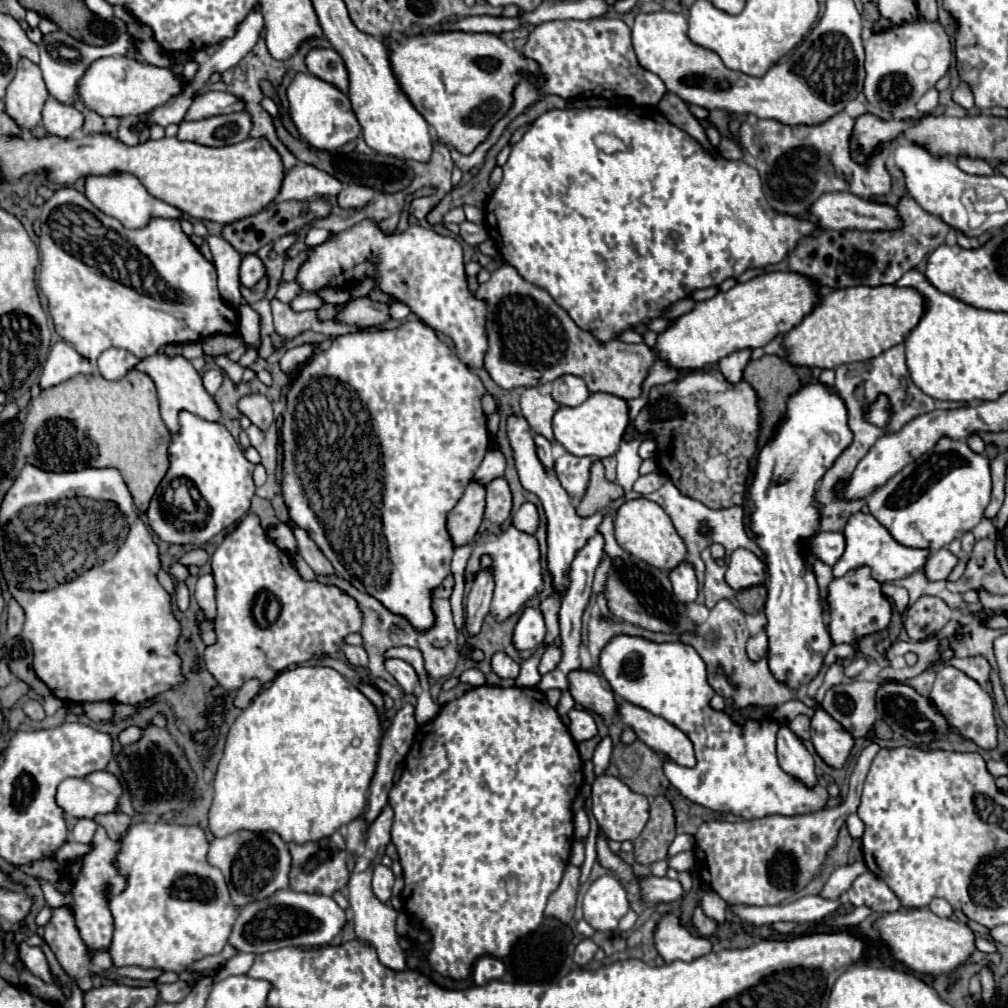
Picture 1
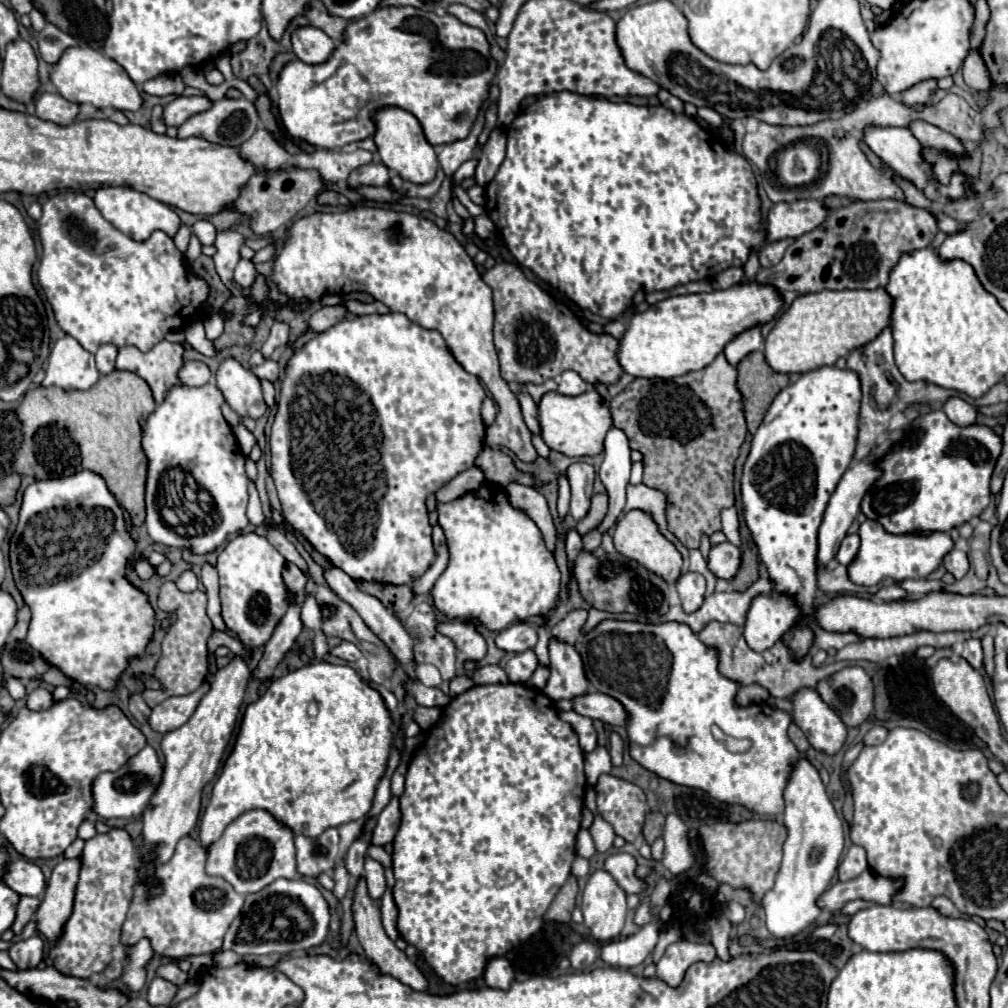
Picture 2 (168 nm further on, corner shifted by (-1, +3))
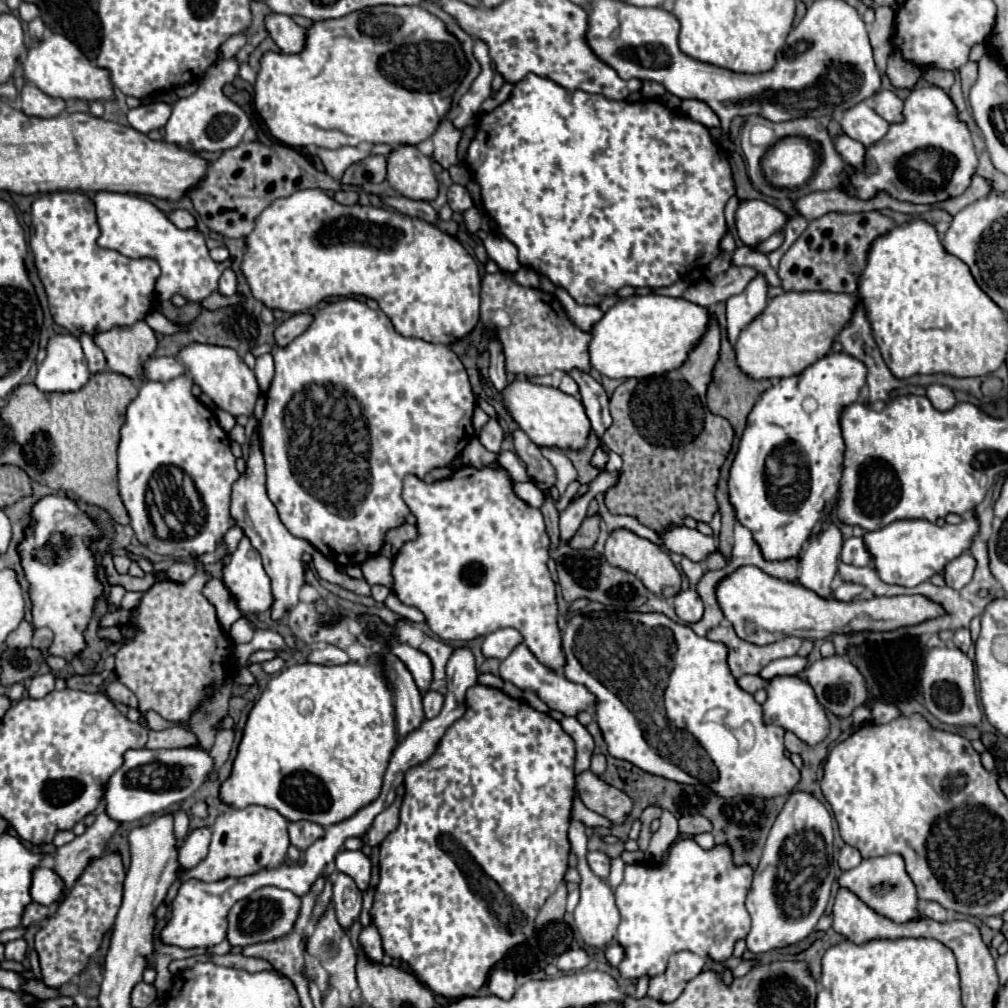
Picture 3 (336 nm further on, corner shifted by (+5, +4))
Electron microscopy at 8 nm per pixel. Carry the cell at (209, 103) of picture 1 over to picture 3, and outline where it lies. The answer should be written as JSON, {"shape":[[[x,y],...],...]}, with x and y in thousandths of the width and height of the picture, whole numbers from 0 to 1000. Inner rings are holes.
{"shape":[[[163,101],[141,103],[127,111],[127,123],[141,133],[161,127],[167,121],[167,117],[169,117],[169,105]]]}

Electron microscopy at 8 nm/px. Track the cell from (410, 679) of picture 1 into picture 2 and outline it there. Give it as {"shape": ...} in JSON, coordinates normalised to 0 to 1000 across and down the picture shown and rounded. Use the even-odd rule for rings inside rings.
{"shape":[[[405,674],[401,676],[401,684],[407,691],[413,693],[415,699],[421,699],[421,701],[429,701],[429,699],[444,699],[446,697],[446,691],[440,689],[435,682],[423,682],[421,678],[417,678],[413,674],[413,678],[405,678]]]}

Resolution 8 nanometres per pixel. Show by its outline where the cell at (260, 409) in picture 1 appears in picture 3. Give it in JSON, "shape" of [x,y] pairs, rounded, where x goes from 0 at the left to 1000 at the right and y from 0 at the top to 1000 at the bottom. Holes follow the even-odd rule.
{"shape":[[[188,339],[185,343],[179,345],[177,353],[175,353],[187,367],[190,379],[194,383],[198,383],[198,387],[202,391],[206,391],[210,395],[210,399],[228,409],[232,415],[238,411],[250,413],[252,401],[256,397],[256,393],[260,391],[252,369],[238,357],[238,353],[234,351],[234,347],[230,345],[220,345],[220,343],[208,343],[208,341],[196,341],[196,339]]]}

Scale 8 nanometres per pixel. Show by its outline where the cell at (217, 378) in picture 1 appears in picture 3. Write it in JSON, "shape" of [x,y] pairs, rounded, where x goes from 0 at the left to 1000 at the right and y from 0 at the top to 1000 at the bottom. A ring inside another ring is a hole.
{"shape":[[[151,353],[141,361],[141,371],[143,377],[149,379],[167,379],[179,371],[183,371],[183,363],[175,355],[165,355],[165,353]]]}

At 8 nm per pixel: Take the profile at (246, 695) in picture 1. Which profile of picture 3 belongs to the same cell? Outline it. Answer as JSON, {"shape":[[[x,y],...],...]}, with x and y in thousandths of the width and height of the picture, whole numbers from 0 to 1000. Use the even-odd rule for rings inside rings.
{"shape":[[[256,395],[254,405],[252,405],[252,415],[254,415],[254,425],[252,431],[248,433],[248,450],[244,456],[244,466],[238,470],[238,474],[230,482],[230,496],[228,496],[228,512],[234,518],[234,522],[242,528],[242,532],[250,538],[250,542],[258,548],[260,560],[264,569],[270,575],[270,589],[272,589],[272,599],[270,599],[270,613],[276,615],[286,601],[296,599],[296,589],[298,583],[302,581],[302,560],[300,560],[300,550],[310,548],[312,542],[304,538],[302,534],[294,534],[286,528],[286,524],[278,518],[274,502],[268,498],[264,490],[264,468],[262,468],[262,454],[258,446],[258,415],[262,413],[262,395]]]}

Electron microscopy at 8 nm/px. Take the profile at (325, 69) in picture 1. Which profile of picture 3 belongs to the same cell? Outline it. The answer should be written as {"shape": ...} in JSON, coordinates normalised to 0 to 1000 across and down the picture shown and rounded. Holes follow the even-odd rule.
{"shape":[[[266,14],[262,18],[262,24],[264,24],[264,30],[266,30],[268,38],[274,42],[274,46],[280,52],[294,54],[294,52],[300,50],[302,40],[304,40],[304,32],[288,16]]]}

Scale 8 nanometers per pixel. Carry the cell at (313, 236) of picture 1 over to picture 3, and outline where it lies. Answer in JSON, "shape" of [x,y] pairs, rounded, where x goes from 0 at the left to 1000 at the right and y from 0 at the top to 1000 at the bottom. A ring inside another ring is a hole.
{"shape":[[[97,190],[93,202],[99,222],[99,246],[117,248],[127,256],[151,256],[159,262],[159,274],[155,276],[153,284],[155,296],[159,300],[169,298],[173,292],[179,292],[187,300],[198,300],[216,286],[216,276],[228,262],[228,258],[224,258],[222,262],[214,262],[206,252],[198,228],[175,226],[161,208],[157,208],[147,198],[131,192]]]}

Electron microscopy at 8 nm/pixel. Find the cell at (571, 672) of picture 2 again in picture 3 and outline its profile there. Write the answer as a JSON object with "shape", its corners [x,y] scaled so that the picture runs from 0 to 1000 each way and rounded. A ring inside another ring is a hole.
{"shape":[[[458,462],[444,474],[429,480],[405,470],[401,474],[399,494],[413,512],[415,532],[399,540],[389,554],[389,587],[395,595],[403,601],[415,603],[421,609],[425,623],[438,635],[464,637],[498,621],[508,621],[520,631],[520,639],[540,661],[556,667],[560,661],[560,649],[558,629],[552,619],[552,579],[542,562],[546,554],[546,534],[536,504],[528,504],[512,492],[506,468],[498,462]]]}

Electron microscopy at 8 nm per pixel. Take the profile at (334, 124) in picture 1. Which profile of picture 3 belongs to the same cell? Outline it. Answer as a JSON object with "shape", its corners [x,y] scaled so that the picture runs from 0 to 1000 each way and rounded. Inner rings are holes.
{"shape":[[[371,6],[343,18],[310,22],[310,26],[313,28],[304,30],[304,44],[296,54],[264,52],[258,60],[252,81],[252,105],[274,139],[290,147],[308,143],[319,147],[353,145],[361,151],[365,147],[368,154],[369,143],[411,145],[431,133],[446,107],[456,77],[464,69],[456,42],[444,34],[438,20],[417,6]]]}

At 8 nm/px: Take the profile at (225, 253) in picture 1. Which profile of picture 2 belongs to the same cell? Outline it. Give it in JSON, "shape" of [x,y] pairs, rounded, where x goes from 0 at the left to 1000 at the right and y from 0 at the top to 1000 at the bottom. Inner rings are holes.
{"shape":[[[200,217],[200,219],[192,221],[190,229],[198,235],[200,243],[212,243],[212,239],[214,239],[214,227],[212,227],[212,223],[208,219]]]}

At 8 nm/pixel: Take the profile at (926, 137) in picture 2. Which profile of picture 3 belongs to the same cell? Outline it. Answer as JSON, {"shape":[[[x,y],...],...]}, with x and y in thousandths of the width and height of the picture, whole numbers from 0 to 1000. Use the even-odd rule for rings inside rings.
{"shape":[[[873,89],[865,95],[867,109],[871,115],[875,115],[881,121],[893,121],[895,119],[895,99],[883,91],[883,89]]]}

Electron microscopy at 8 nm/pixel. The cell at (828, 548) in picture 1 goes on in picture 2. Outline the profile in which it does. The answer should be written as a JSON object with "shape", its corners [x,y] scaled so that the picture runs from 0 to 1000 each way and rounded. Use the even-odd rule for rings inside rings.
{"shape":[[[839,531],[837,537],[833,539],[833,547],[829,549],[829,557],[835,559],[835,561],[841,561],[849,551],[851,541],[853,541],[853,533],[851,531]]]}

